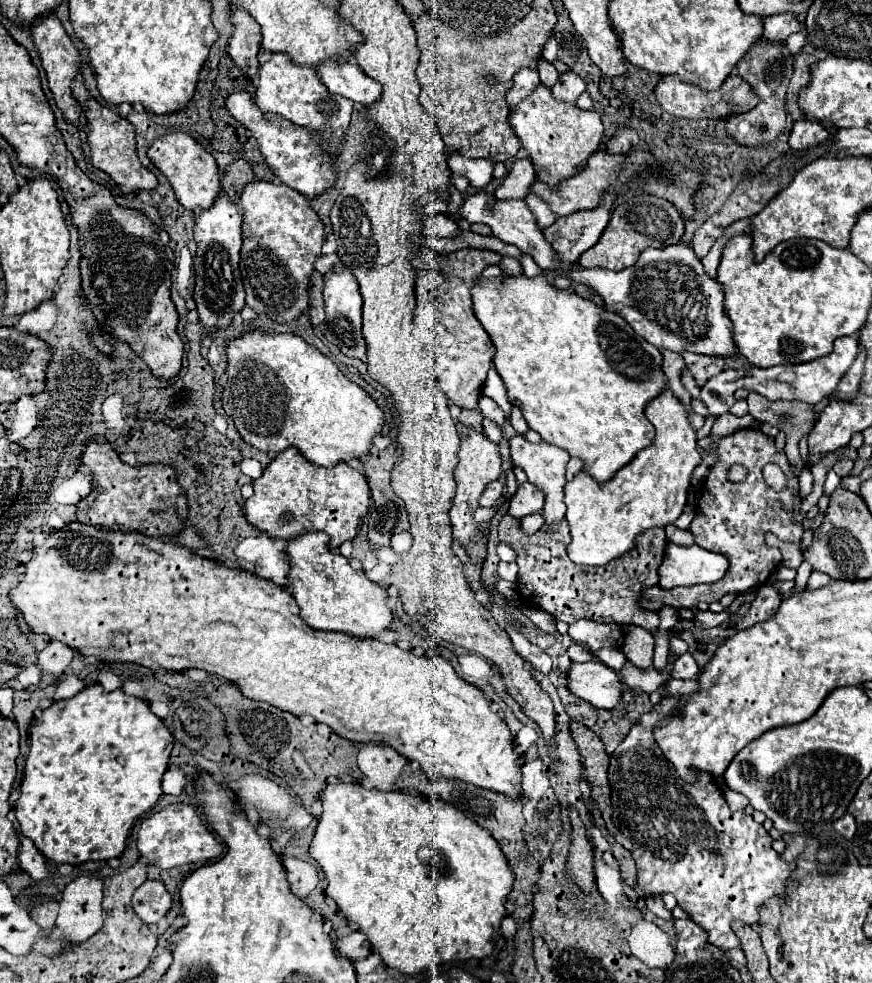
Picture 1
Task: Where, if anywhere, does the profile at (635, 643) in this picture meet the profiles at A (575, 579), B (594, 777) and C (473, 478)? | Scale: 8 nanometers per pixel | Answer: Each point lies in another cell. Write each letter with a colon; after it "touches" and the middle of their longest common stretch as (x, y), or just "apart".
A: touches (641, 627)
B: apart
C: apart

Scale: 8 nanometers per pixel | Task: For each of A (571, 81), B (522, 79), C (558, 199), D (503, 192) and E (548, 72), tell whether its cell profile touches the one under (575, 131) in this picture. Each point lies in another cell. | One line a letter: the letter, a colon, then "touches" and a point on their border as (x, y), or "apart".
A: touches (560, 99)
B: touches (526, 95)
C: touches (572, 175)
D: touches (531, 161)
E: touches (545, 85)

